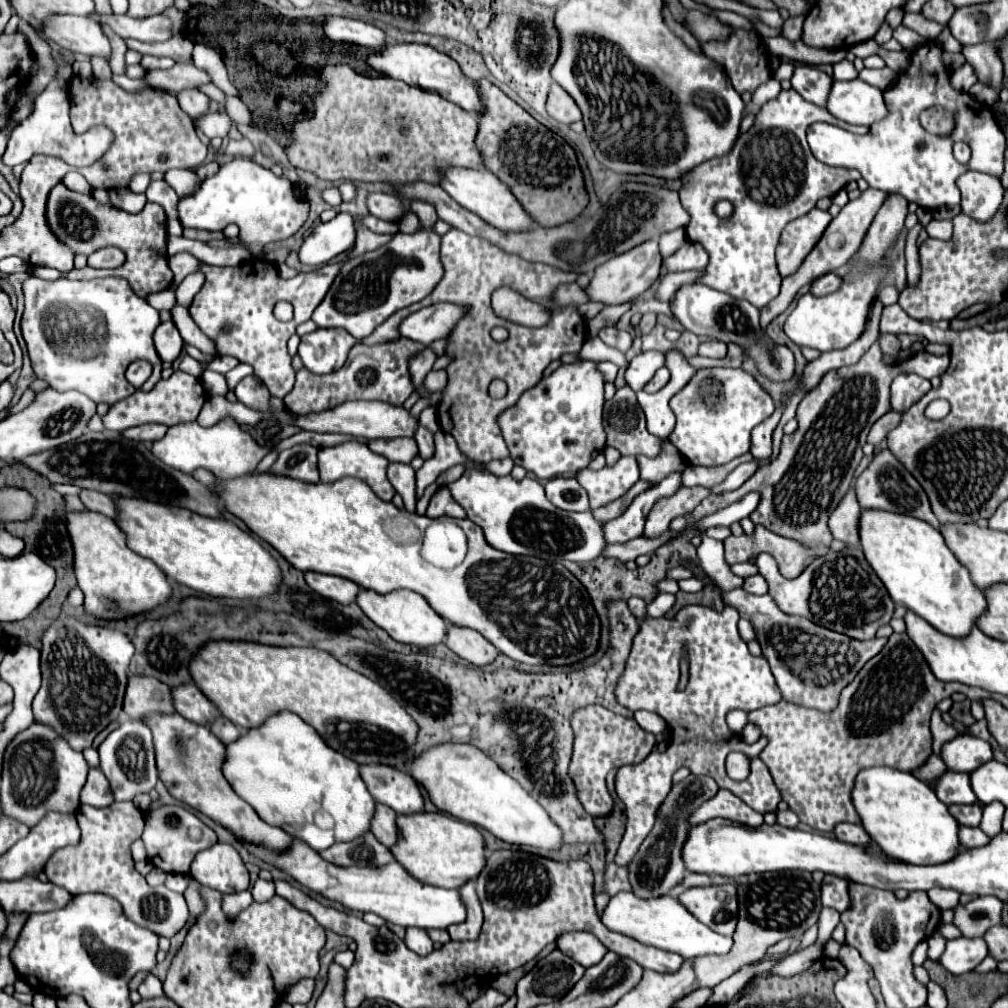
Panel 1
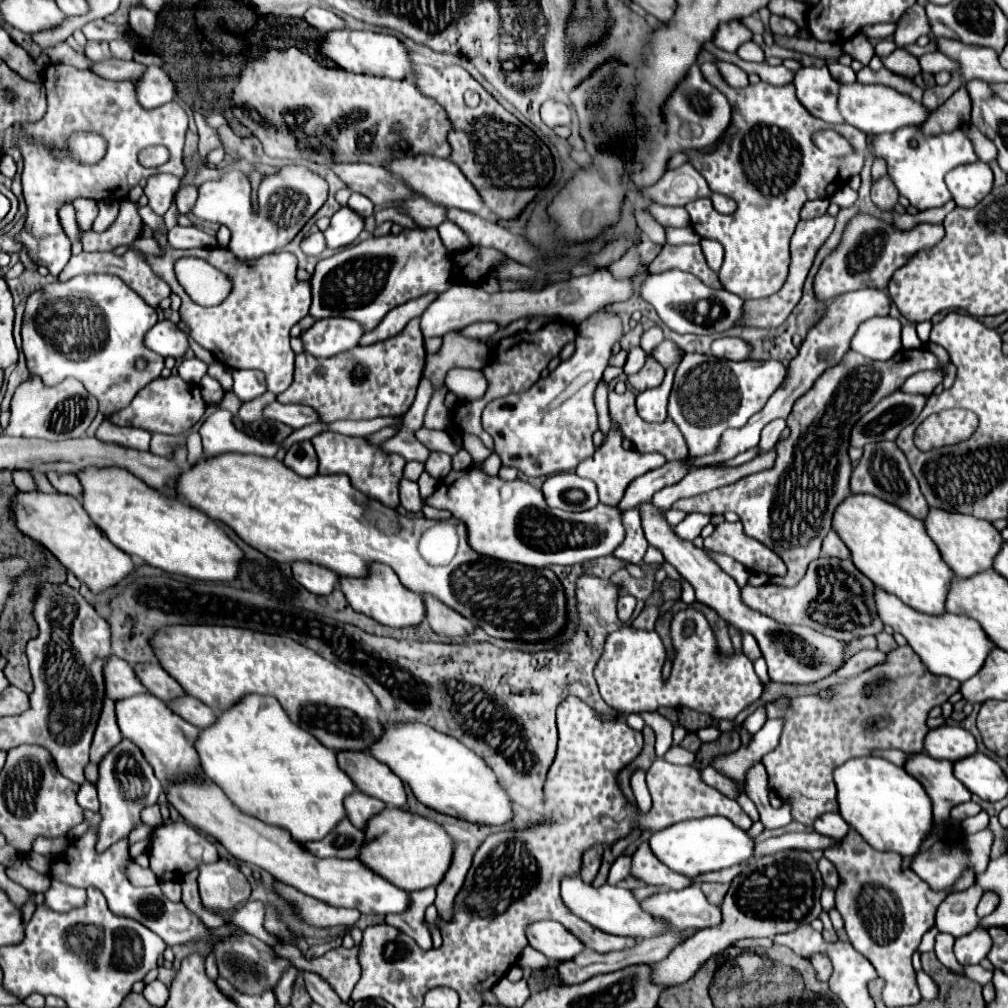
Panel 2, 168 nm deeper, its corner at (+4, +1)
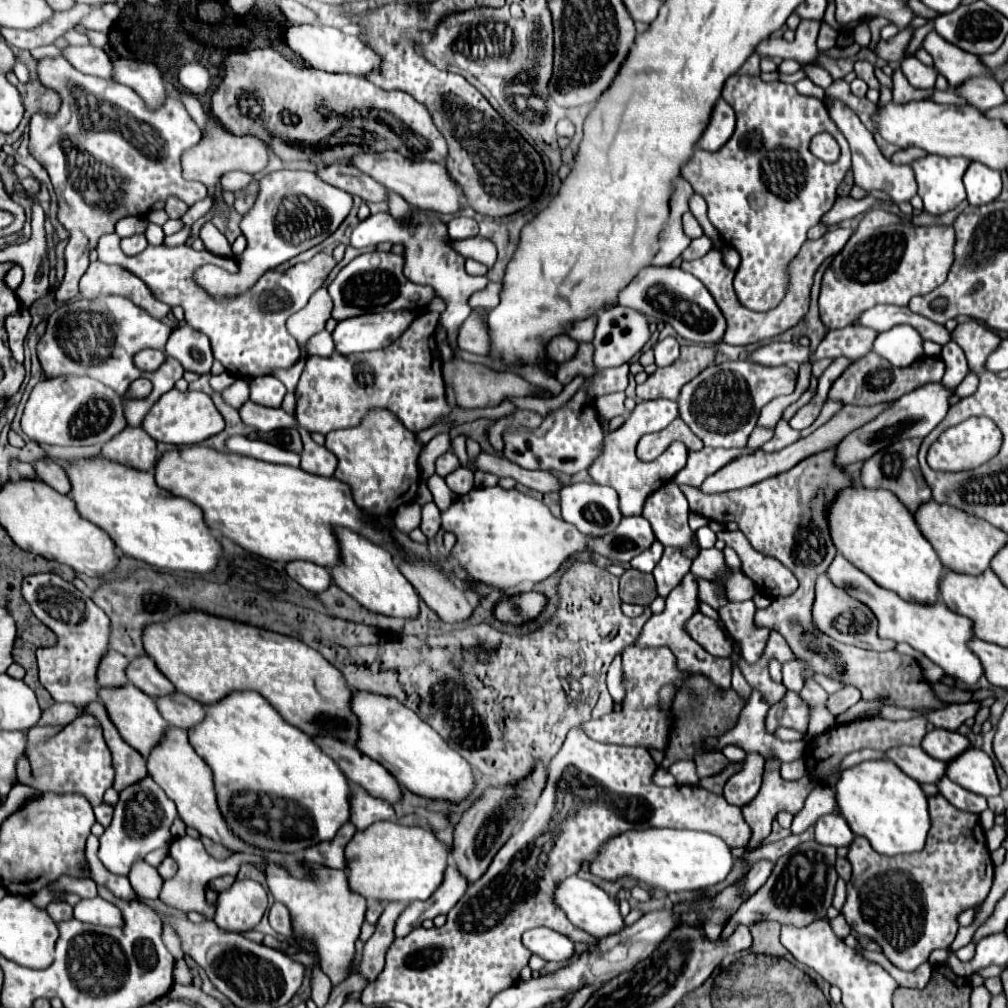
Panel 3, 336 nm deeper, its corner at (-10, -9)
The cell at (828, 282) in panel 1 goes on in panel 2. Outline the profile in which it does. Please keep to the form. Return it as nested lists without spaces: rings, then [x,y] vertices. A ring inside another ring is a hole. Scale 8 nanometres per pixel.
[[[856,215],[846,227],[840,247],[834,251],[838,255],[826,257],[814,279],[816,299],[830,301],[842,293],[864,287],[882,289],[888,285],[888,281],[892,279],[894,271],[900,269],[900,265],[904,265],[920,249],[934,247],[942,237],[944,237],[944,227],[940,223],[938,225],[920,223],[912,231],[900,231],[870,215]]]

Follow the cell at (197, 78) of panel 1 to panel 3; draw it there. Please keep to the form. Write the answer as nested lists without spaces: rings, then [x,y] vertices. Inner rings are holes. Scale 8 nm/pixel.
[[[68,45],[62,49],[62,57],[70,61],[78,71],[96,75],[102,79],[112,77],[112,67],[110,67],[110,57],[106,51],[92,47],[92,45]]]

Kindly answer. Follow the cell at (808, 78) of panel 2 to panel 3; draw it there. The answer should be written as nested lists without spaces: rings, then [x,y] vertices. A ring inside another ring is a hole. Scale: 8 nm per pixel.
[[[832,101],[832,103],[830,103],[830,107],[828,107],[828,113],[830,113],[832,121],[838,125],[838,129],[842,131],[842,135],[844,135],[844,137],[848,139],[848,143],[850,143],[850,149],[852,149],[852,169],[854,169],[854,183],[856,183],[856,185],[860,185],[860,187],[862,187],[862,189],[866,189],[866,191],[880,189],[880,191],[888,193],[888,195],[894,199],[894,203],[910,201],[910,199],[916,195],[916,177],[914,177],[912,167],[910,167],[910,165],[894,165],[892,161],[888,161],[888,159],[880,153],[880,149],[878,149],[878,145],[876,145],[876,141],[874,141],[872,133],[862,125],[862,121],[856,117],[856,113],[854,113],[854,111],[850,111],[842,101]]]

